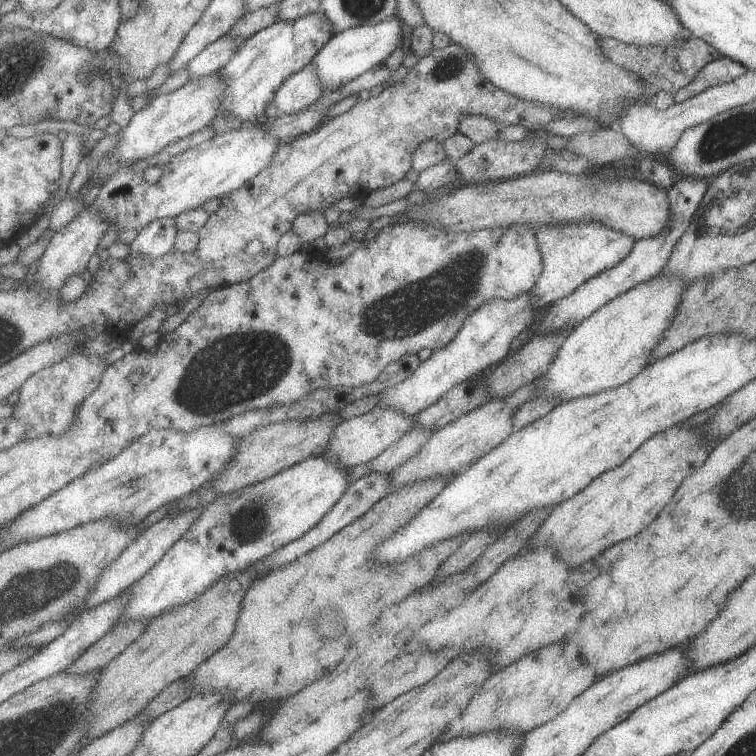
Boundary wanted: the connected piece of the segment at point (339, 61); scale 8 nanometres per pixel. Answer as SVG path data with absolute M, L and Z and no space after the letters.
M398 16L376 26L366 25L335 33L333 39L313 60L322 90L337 91L377 66L383 66L385 60L393 54L393 50L401 44L401 40L403 40L403 21Z

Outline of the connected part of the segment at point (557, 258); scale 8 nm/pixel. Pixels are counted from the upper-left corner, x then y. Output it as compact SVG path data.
M600 223L550 225L540 227L535 234L540 256L543 258L543 271L540 279L527 294L528 302L537 310L543 310L553 302L573 293L577 286L599 272L611 269L627 256L635 242L622 232L610 230Z

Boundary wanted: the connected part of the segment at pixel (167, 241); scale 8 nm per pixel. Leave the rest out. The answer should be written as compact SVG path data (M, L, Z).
M165 218L153 222L149 227L141 230L130 246L130 252L139 256L154 258L166 256L176 249L179 228L176 220Z

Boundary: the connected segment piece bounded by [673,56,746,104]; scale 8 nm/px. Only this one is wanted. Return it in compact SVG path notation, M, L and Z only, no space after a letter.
M721 56L697 72L690 84L677 90L673 95L673 101L675 104L680 104L682 101L704 92L707 88L732 82L745 72L746 69L741 64Z

